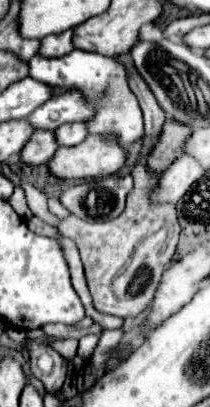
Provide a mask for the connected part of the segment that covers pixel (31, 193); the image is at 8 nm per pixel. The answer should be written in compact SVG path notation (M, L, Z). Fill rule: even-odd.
M126 64L128 74L130 74L130 88L138 96L140 108L144 112L144 126L146 134L142 138L142 150L136 166L132 168L132 178L134 178L134 188L126 200L126 210L108 222L98 222L98 224L88 224L74 214L68 218L60 220L54 214L48 212L46 206L46 196L34 188L28 182L22 182L22 188L26 192L28 206L34 216L42 218L46 224L56 226L64 236L72 238L80 250L84 272L86 272L86 282L92 294L94 308L104 314L112 316L138 316L144 312L154 298L154 292L160 284L164 268L170 264L170 260L176 254L176 244L178 244L178 234L180 234L180 222L178 222L178 210L174 204L158 204L152 200L152 192L160 184L160 176L150 176L146 172L146 156L150 154L150 148L154 148L154 140L158 140L158 132L162 132L162 124L166 120L166 114L158 106L154 94L146 86L146 82L138 76L134 70L134 64Z

